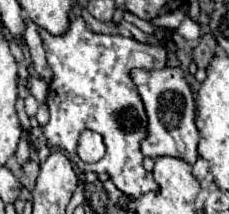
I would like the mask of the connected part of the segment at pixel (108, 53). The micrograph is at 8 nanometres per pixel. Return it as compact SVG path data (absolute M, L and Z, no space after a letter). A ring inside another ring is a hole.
M72 16L70 28L62 36L52 36L46 30L40 30L46 60L54 72L50 82L50 94L47 106L50 110L50 122L44 126L46 140L64 150L72 164L82 172L104 172L130 198L140 198L148 192L156 192L158 184L152 178L152 172L146 172L142 166L144 154L140 152L140 142L148 134L148 118L140 94L128 72L132 68L142 70L160 70L166 66L166 48L148 46L126 38L120 34L96 34L88 30L86 22L80 16ZM90 128L100 132L106 144L106 156L96 164L84 164L76 154L76 144L80 132Z

